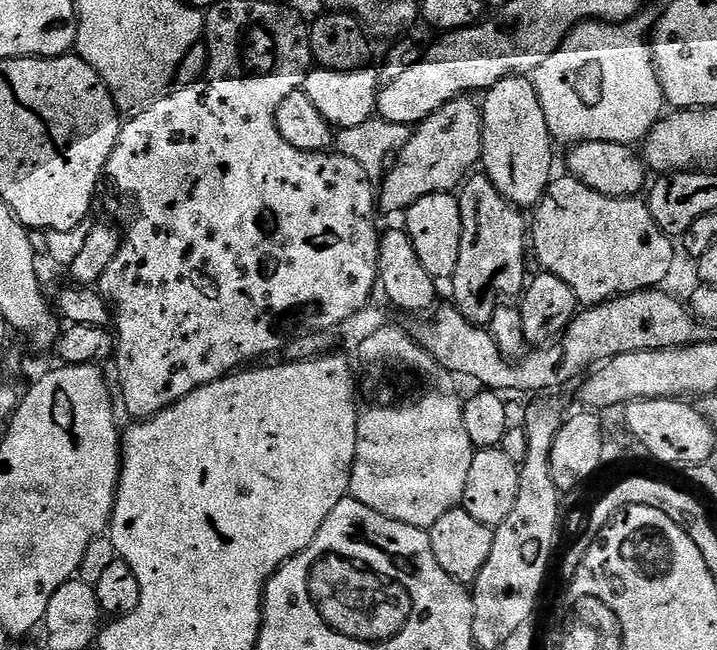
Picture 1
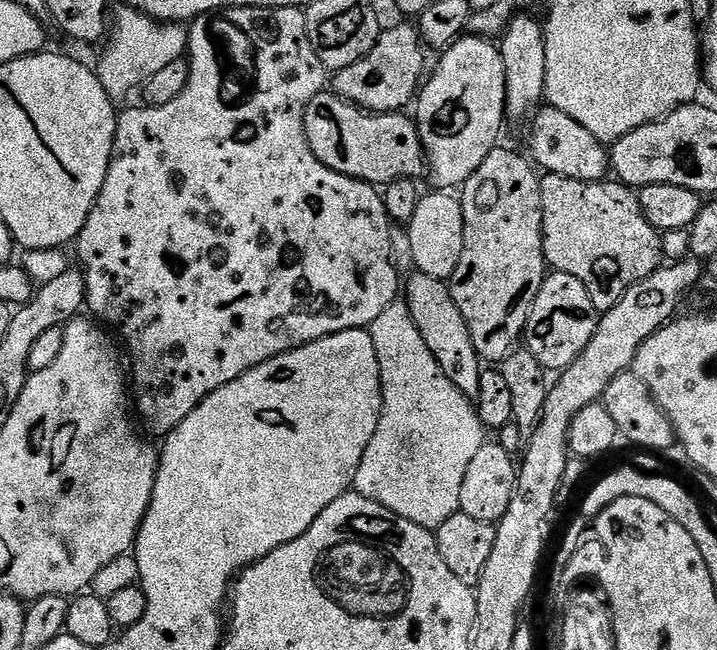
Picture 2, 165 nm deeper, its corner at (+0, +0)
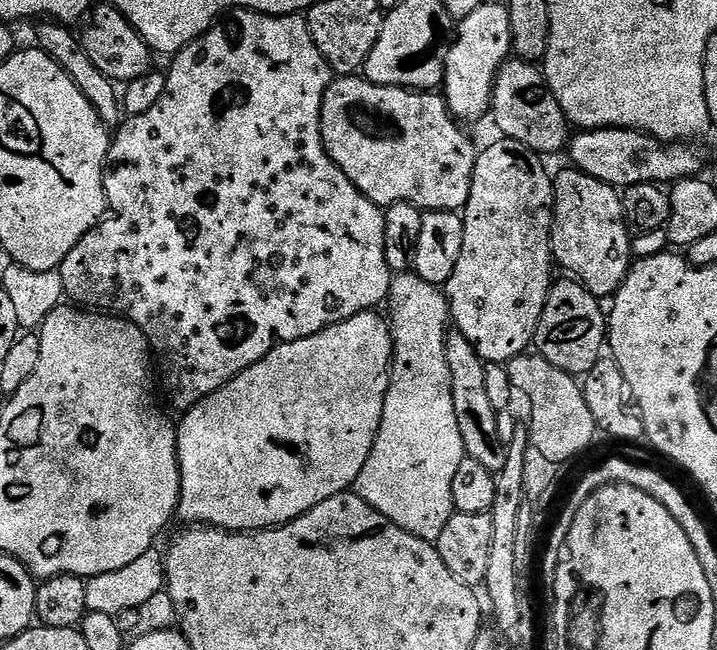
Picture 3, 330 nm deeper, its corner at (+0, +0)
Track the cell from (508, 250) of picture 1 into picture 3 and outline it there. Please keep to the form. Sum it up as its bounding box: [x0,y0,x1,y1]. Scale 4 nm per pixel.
[442,138,554,365]

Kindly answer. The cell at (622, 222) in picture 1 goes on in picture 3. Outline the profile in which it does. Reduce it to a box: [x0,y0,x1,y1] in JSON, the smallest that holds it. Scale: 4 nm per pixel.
[553,171,634,298]

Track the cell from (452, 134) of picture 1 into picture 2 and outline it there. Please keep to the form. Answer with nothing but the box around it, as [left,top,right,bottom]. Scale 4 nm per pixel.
[414,34,506,190]

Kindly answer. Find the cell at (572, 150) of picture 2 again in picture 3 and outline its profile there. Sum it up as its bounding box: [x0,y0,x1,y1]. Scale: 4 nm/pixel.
[491,58,570,154]

